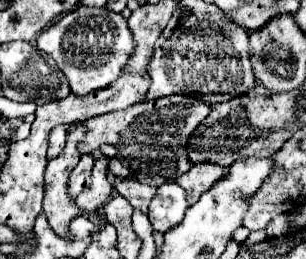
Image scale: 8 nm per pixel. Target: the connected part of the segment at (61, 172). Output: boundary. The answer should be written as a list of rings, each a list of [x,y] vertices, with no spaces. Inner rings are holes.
[[[86,121],[70,123],[68,133],[66,133],[64,151],[56,159],[50,159],[48,165],[46,165],[46,175],[44,175],[44,215],[46,215],[48,223],[50,223],[50,227],[60,237],[70,237],[68,235],[68,223],[82,213],[82,209],[78,209],[74,205],[74,201],[68,201],[66,181],[68,181],[68,173],[80,161],[78,145],[86,137],[84,123]]]

